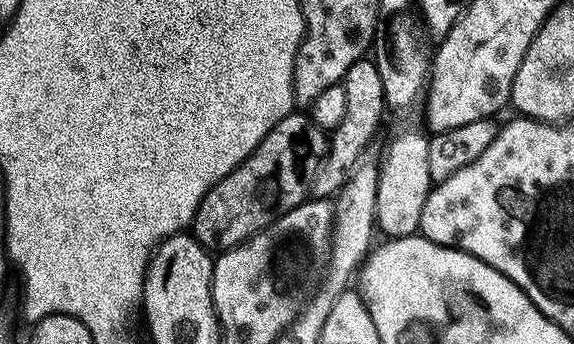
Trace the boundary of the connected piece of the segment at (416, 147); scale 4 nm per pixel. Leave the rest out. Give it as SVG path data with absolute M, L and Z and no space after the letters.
M401 132L389 144L385 152L383 164L378 169L377 197L375 198L374 214L376 227L385 231L386 237L412 236L420 229L423 206L429 197L429 189L433 187L431 166L429 165L429 136L424 132Z

